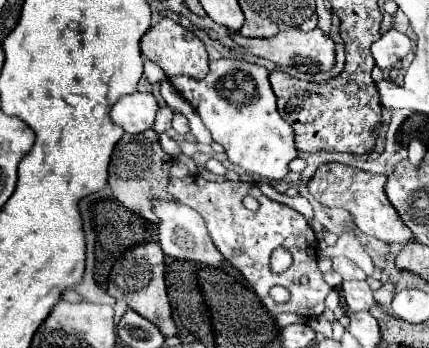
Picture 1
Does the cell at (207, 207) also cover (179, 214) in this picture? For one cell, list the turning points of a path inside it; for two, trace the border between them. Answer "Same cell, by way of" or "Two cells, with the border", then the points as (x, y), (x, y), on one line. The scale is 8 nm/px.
Two cells, with the border (176, 201), (192, 207), (202, 216), (214, 245), (218, 248), (221, 256), (225, 257), (225, 261)

